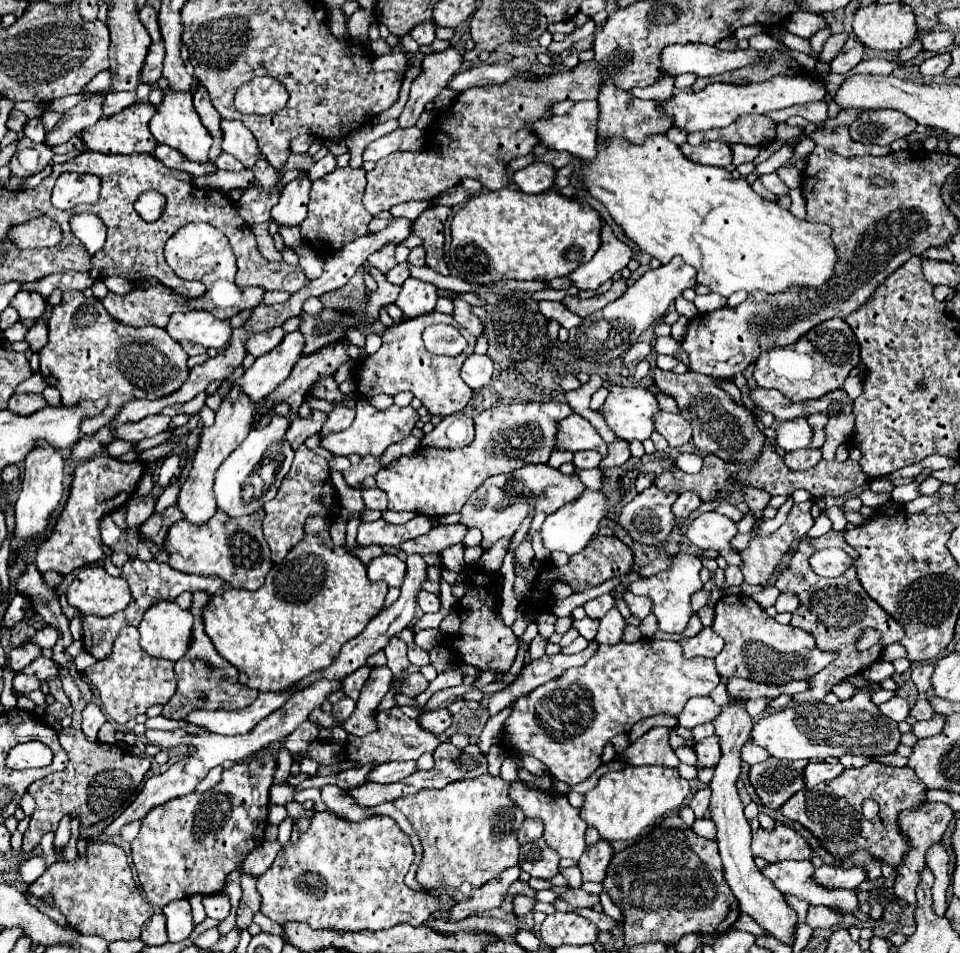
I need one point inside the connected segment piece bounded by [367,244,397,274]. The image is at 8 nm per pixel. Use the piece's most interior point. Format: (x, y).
(383, 259)

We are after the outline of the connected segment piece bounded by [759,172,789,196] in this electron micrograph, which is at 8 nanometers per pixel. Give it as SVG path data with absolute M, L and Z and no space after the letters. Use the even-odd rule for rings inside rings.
M771 172L771 174L763 174L763 176L759 176L759 178L761 178L761 184L763 184L769 192L773 192L773 194L777 194L777 196L789 194L789 188L779 180L779 176L777 176L775 172Z

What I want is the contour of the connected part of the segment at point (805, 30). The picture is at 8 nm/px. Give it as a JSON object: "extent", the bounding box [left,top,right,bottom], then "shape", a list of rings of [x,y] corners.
{"extent":[787,12,827,38],"shape":[[[793,12],[789,18],[787,18],[787,30],[797,34],[797,36],[803,36],[803,38],[811,38],[819,28],[827,26],[825,18],[823,16],[817,16],[813,12]]]}

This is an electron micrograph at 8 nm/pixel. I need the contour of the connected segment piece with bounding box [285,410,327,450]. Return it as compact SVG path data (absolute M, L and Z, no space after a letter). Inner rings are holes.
M313 410L313 416L311 418L295 418L289 428L287 428L287 434L285 434L285 440L289 442L289 446L293 450L297 450L311 434L319 434L323 422L327 420L327 414L325 412L319 412L319 410Z

